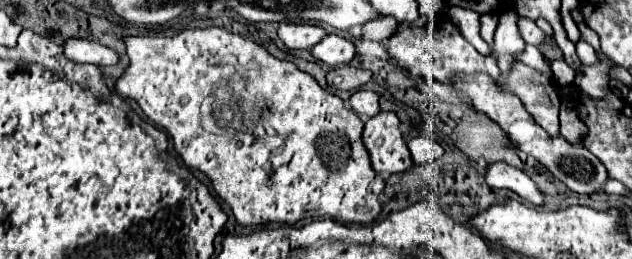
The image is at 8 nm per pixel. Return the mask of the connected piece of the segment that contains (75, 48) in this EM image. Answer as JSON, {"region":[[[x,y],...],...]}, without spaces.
{"region":[[[66,39],[64,41],[64,55],[74,63],[92,63],[92,65],[114,65],[118,61],[118,55],[94,41],[88,39]]]}

